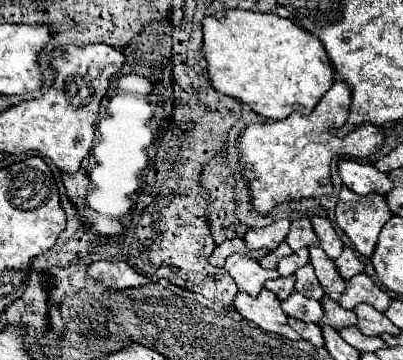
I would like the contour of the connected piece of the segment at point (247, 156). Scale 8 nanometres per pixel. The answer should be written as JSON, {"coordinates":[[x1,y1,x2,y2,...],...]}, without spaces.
{"coordinates":[[337,79,335,85,317,103,317,107,313,109,311,115,305,117,295,111,291,117,287,117,283,121,255,123,255,125,249,125,241,133,239,169,249,183,253,207,259,213,269,213,275,205,279,205,283,201,329,195,333,191,329,165,335,155,369,157,383,147,383,139,385,139,385,131,387,131,383,127,369,127,371,143,363,143,365,127,355,129,351,133,351,137,343,137,343,139,331,135,331,129,339,129,347,121,349,105,351,105,351,89,349,89,349,85,345,85,345,81]]}

